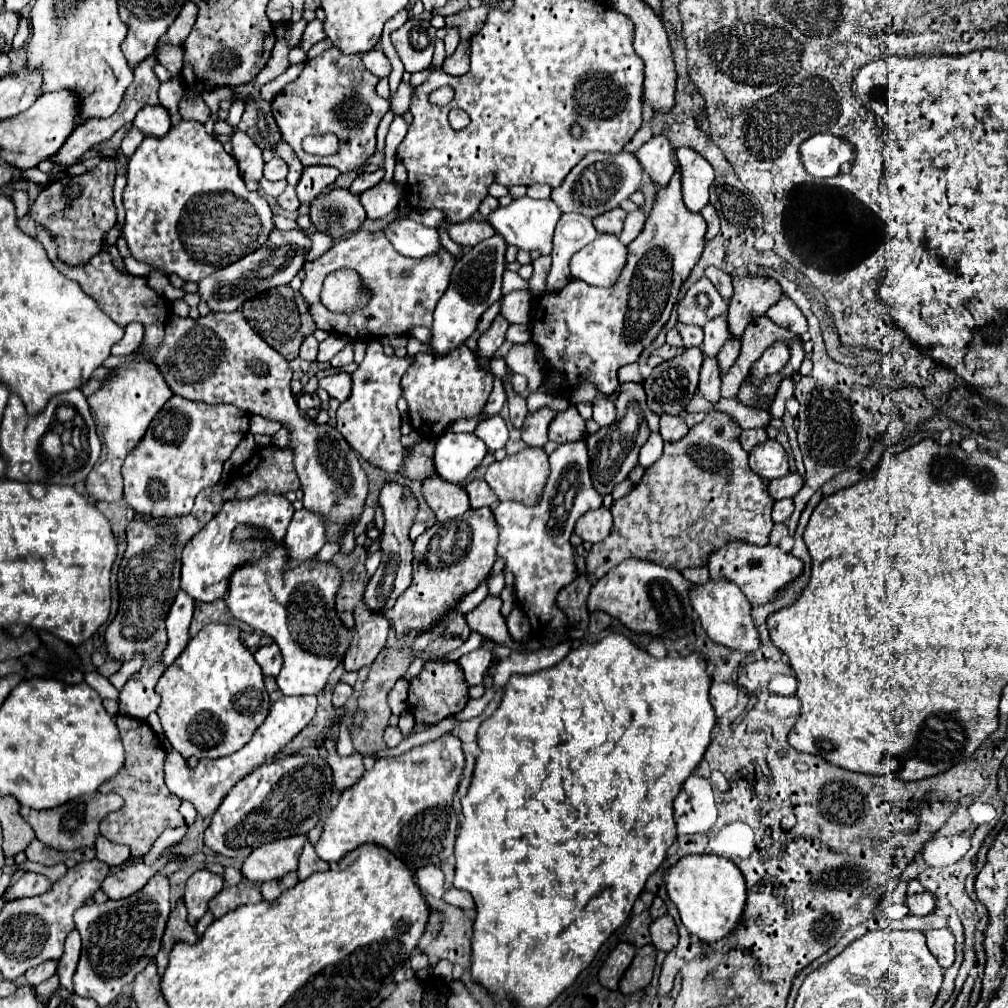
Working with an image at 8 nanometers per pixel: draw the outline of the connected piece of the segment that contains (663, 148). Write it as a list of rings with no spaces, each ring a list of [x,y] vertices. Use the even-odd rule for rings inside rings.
[[[654,134],[636,152],[636,156],[642,162],[644,172],[660,186],[668,184],[668,180],[676,172],[676,154],[664,134]]]

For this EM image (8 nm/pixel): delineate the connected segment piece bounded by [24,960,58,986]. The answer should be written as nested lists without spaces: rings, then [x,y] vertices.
[[[46,960],[44,964],[38,964],[36,968],[30,968],[24,976],[26,976],[28,984],[36,986],[36,984],[48,980],[50,976],[54,976],[56,974],[56,966],[58,966],[58,960]]]

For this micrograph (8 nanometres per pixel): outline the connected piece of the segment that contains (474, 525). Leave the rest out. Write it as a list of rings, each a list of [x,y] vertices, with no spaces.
[[[470,508],[464,516],[452,518],[444,524],[436,522],[414,542],[414,580],[408,590],[396,600],[394,608],[384,616],[394,624],[396,634],[404,634],[412,628],[430,630],[440,616],[446,614],[464,594],[476,590],[476,586],[490,574],[496,562],[498,528],[490,508]]]

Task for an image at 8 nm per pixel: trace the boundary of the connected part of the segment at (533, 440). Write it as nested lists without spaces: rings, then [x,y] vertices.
[[[540,408],[530,412],[522,424],[522,440],[528,446],[544,446],[548,442],[548,424],[556,416],[552,408]]]

